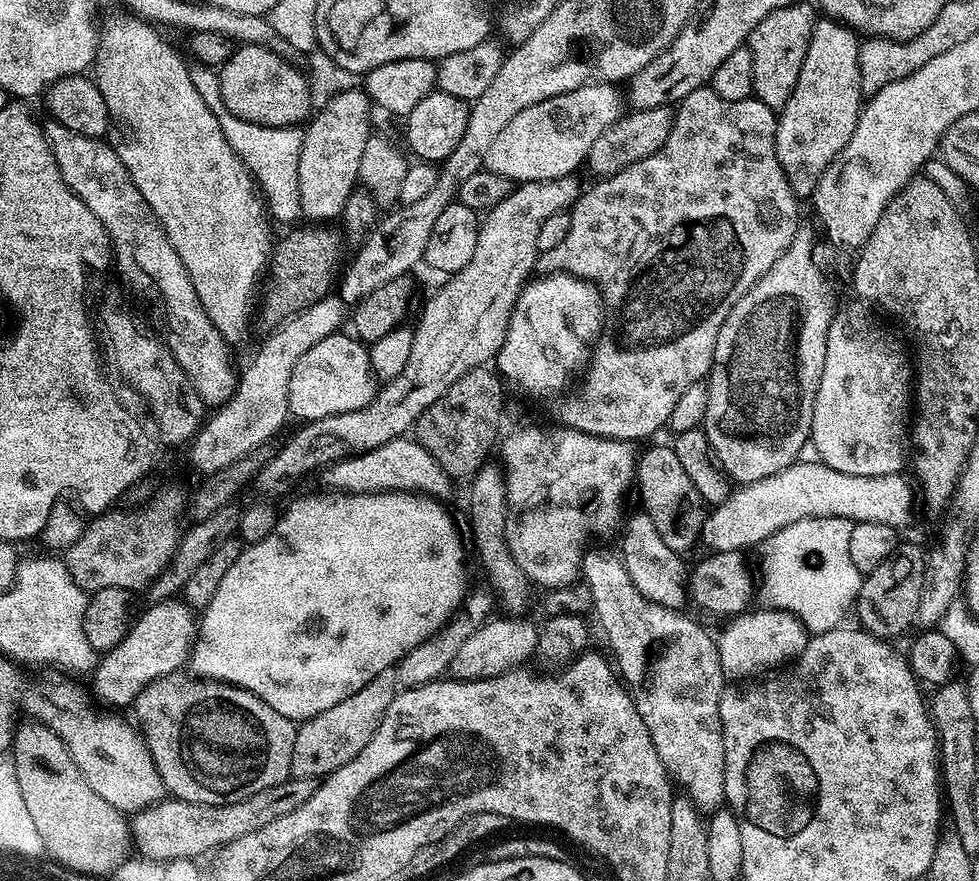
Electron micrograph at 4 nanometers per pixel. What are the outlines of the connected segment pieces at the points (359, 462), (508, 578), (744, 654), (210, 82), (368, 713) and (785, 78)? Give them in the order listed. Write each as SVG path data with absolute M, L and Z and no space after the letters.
M415 439L391 440L374 450L343 461L345 492L417 492L439 497L440 483L446 480L436 459Z
M493 462L485 463L484 467L479 468L475 476L471 477L471 480L470 480L470 485L472 484L472 489L470 489L468 492L468 524L470 527L472 527L472 540L470 536L470 544L471 544L471 547L472 547L472 544L474 547L476 547L477 558L480 559L482 563L484 563L484 568L486 571L488 571L488 584L490 587L492 587L493 593L491 592L491 595L494 597L494 600L495 600L494 595L496 595L497 602L500 603L501 606L504 607L506 611L508 611L505 613L507 613L509 617L520 618L520 617L523 617L525 613L527 613L524 611L527 610L528 603L530 603L532 600L531 590L533 591L533 589L530 587L530 581L528 579L528 575L525 574L525 572L522 570L522 566L518 566L518 562L514 562L514 555L510 552L510 546L507 545L507 538L505 536L505 532L507 530L507 520L509 518L510 513L508 511L507 490L504 488L504 473L499 463L496 463L496 462L494 462L494 464L492 463Z
M775 606L764 608L761 612L744 611L731 617L725 624L728 625L721 630L716 640L716 650L720 655L720 666L728 678L763 677L800 656L810 639L808 629L794 613L785 612Z
M203 66L189 67L189 72L190 82L194 82L194 90L202 94L202 102L206 102L206 106L210 106L210 114L218 118L218 126L222 126L222 134L226 142L230 144L236 157L244 163L253 181L258 185L263 203L266 205L267 215L271 219L273 216L280 224L293 223L292 225L295 225L297 223L295 220L301 219L302 216L298 194L298 158L304 141L303 131L299 127L260 126L230 114L230 110L226 110L226 104L222 102L218 91L217 73Z
M391 671L378 674L358 694L350 694L350 698L342 698L330 710L322 710L322 714L314 714L314 718L303 721L297 727L292 754L292 776L301 776L316 780L329 776L334 770L346 766L374 738L390 702L395 698L398 686Z
M795 2L767 14L748 36L747 48L754 58L754 86L752 96L773 110L779 110L790 102L798 74L802 74L802 62L806 62L806 50L810 46L812 31L818 19L815 7Z

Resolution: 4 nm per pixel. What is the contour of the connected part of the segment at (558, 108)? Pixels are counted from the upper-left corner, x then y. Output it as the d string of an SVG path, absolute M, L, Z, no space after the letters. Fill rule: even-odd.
M584 84L578 90L526 106L526 110L514 114L498 138L490 142L490 150L484 155L484 168L517 182L573 175L576 167L587 161L590 146L594 146L598 134L620 119L622 109L616 91L610 84Z

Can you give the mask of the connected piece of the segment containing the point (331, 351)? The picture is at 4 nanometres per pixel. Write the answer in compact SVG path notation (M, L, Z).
M344 335L322 338L322 342L310 346L310 350L298 358L288 383L288 410L300 422L358 410L372 400L374 377L368 365L368 348L359 339Z

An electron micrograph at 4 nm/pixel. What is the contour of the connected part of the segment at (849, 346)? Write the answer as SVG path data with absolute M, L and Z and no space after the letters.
M855 303L845 312L837 311L828 327L826 362L814 402L810 439L818 448L819 463L842 470L842 474L903 473L904 459L910 456L914 364L903 342L872 317L873 309Z

